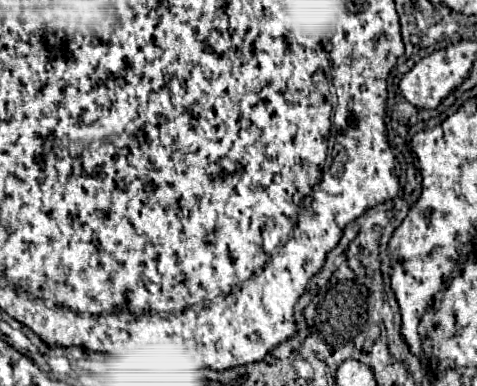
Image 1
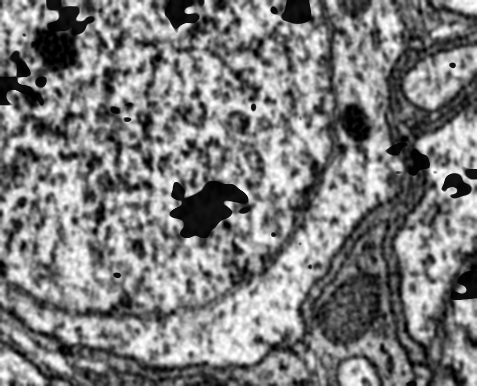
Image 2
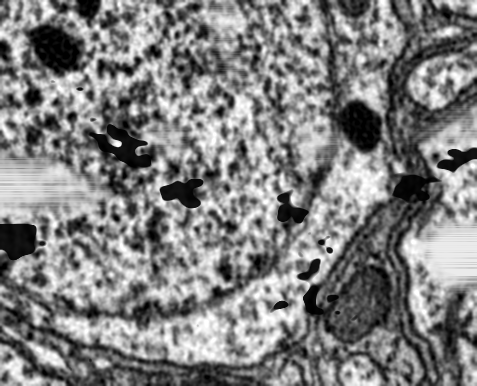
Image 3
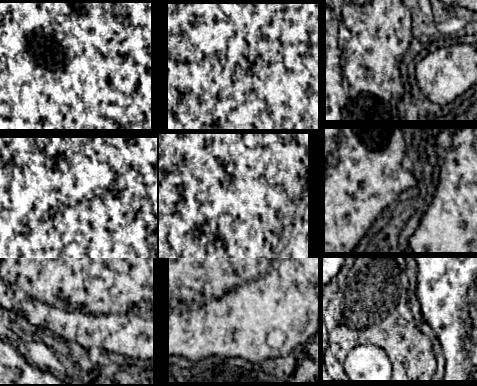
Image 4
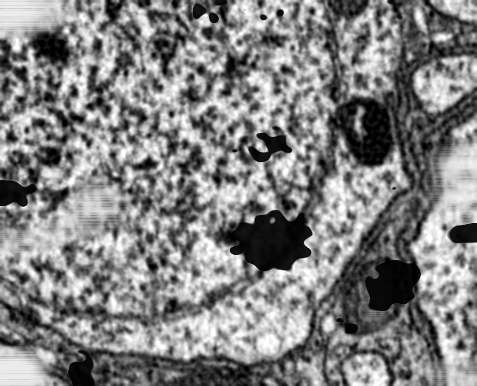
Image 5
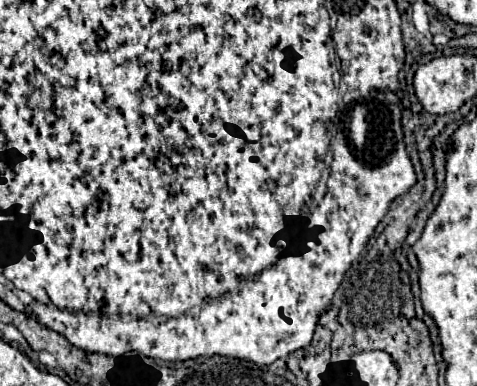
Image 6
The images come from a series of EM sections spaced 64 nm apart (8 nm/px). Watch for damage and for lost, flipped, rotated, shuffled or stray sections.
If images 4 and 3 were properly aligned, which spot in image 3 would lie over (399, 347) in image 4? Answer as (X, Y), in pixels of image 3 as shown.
(394, 354)

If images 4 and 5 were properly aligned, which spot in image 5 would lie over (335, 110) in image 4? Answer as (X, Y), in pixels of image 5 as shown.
(328, 119)

